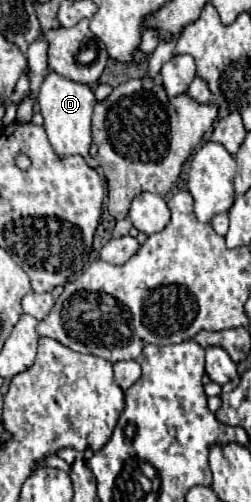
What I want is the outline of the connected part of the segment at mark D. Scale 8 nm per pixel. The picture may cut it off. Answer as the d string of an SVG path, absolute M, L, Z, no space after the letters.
M51 72L39 88L37 104L39 104L41 116L43 116L43 128L49 136L49 142L51 142L55 154L59 154L59 158L67 158L71 154L79 154L83 158L89 156L91 116L93 116L93 106L95 106L93 90L85 84L65 80L59 74Z

